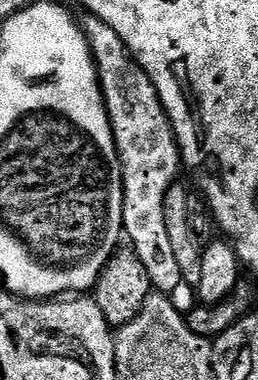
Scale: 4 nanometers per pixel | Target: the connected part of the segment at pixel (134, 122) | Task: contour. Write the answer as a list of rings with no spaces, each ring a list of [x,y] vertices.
[[[85,17],[82,22],[84,37],[92,50],[92,58],[96,62],[96,71],[100,77],[100,90],[104,93],[106,112],[110,116],[110,124],[114,132],[116,147],[120,153],[122,176],[124,177],[124,234],[131,248],[140,257],[149,273],[151,285],[161,294],[171,296],[174,288],[181,282],[177,257],[170,245],[169,233],[166,232],[166,219],[163,216],[163,204],[166,192],[177,181],[176,173],[181,173],[180,145],[176,142],[176,134],[172,130],[172,121],[164,110],[162,100],[150,80],[150,76],[136,63],[132,53],[124,47],[124,41],[101,18]]]

